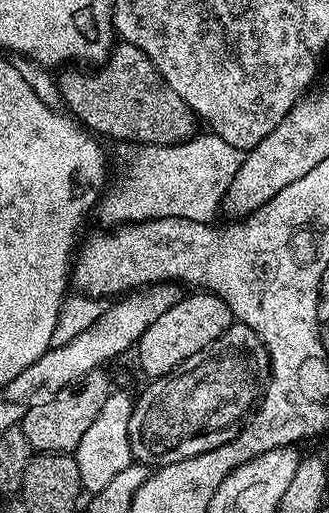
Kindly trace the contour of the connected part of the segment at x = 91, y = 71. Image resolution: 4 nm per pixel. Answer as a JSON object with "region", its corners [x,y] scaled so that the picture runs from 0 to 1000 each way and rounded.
{"region":[[[362,78],[334,97],[331,111],[295,131],[201,131],[170,152],[188,179],[188,205],[213,211],[210,226],[277,261],[350,267],[359,275],[407,275],[419,283],[544,283],[593,265],[596,230],[571,201],[511,170],[462,115],[450,115],[426,92],[401,92],[401,84]]]}

